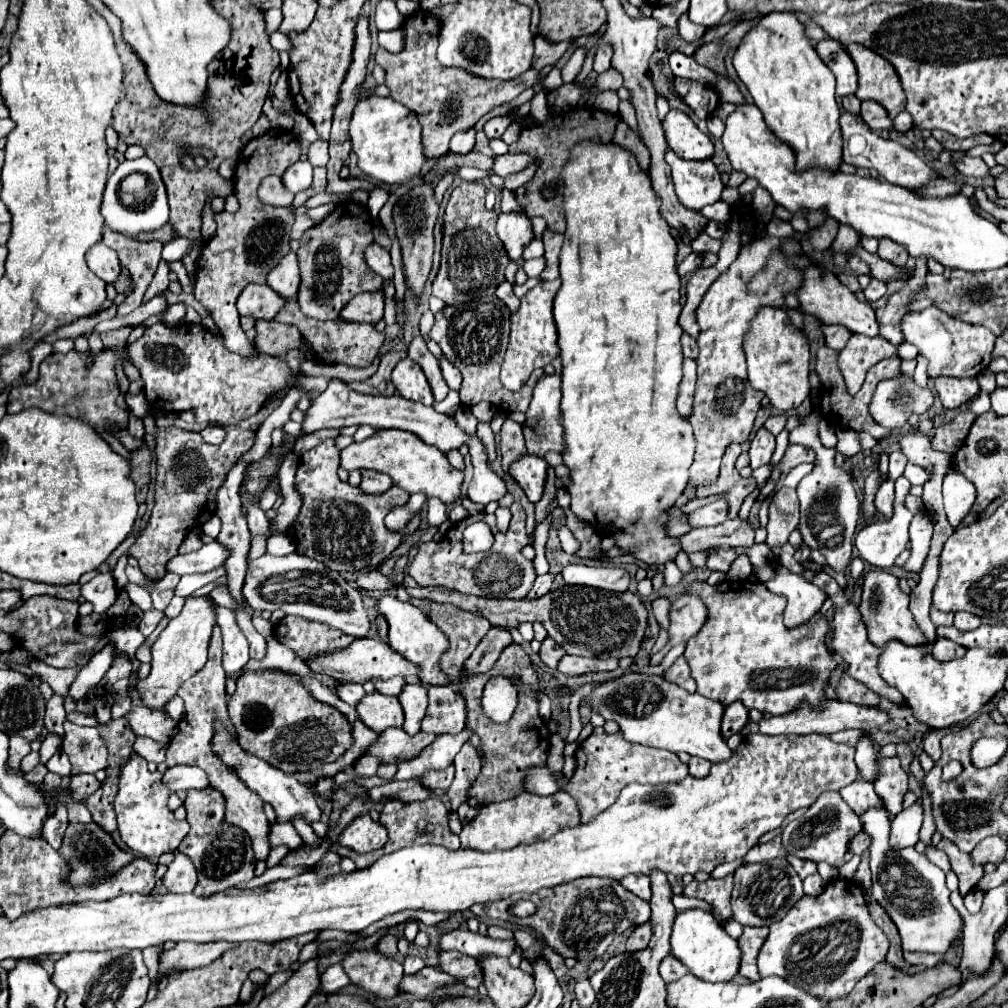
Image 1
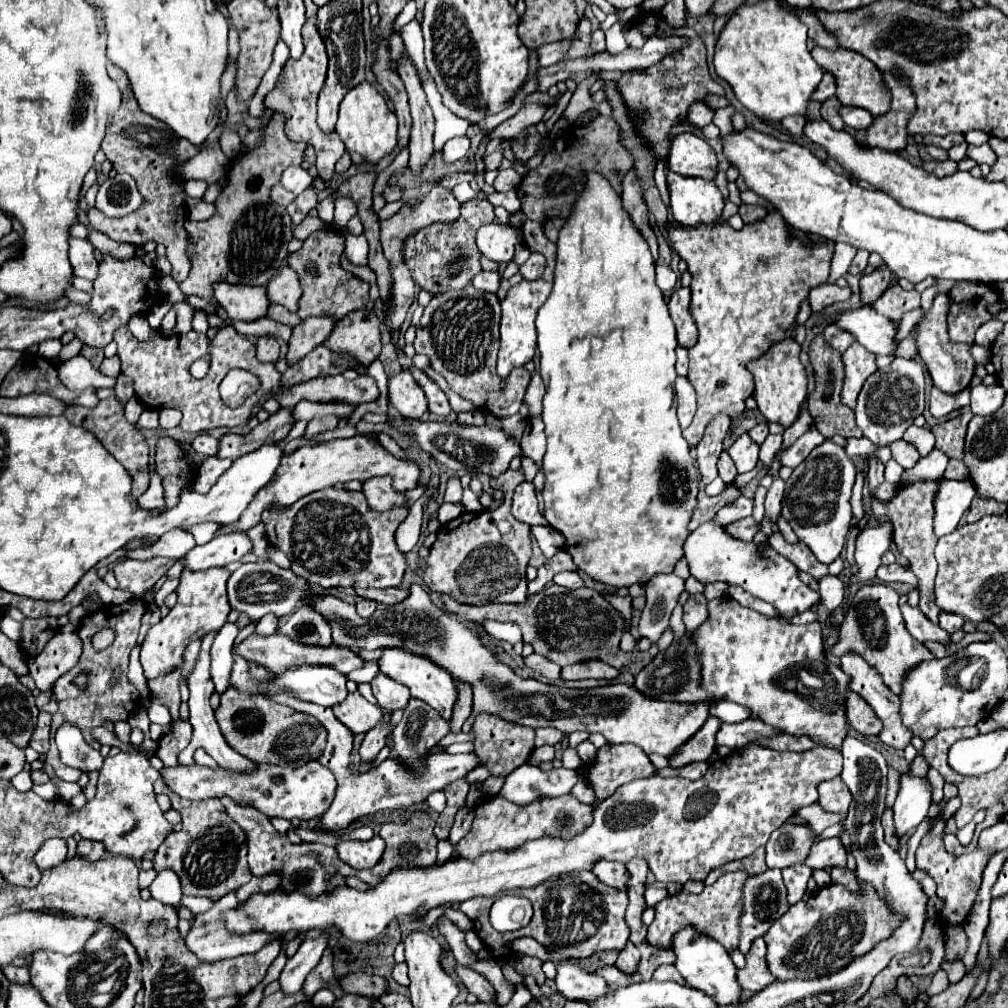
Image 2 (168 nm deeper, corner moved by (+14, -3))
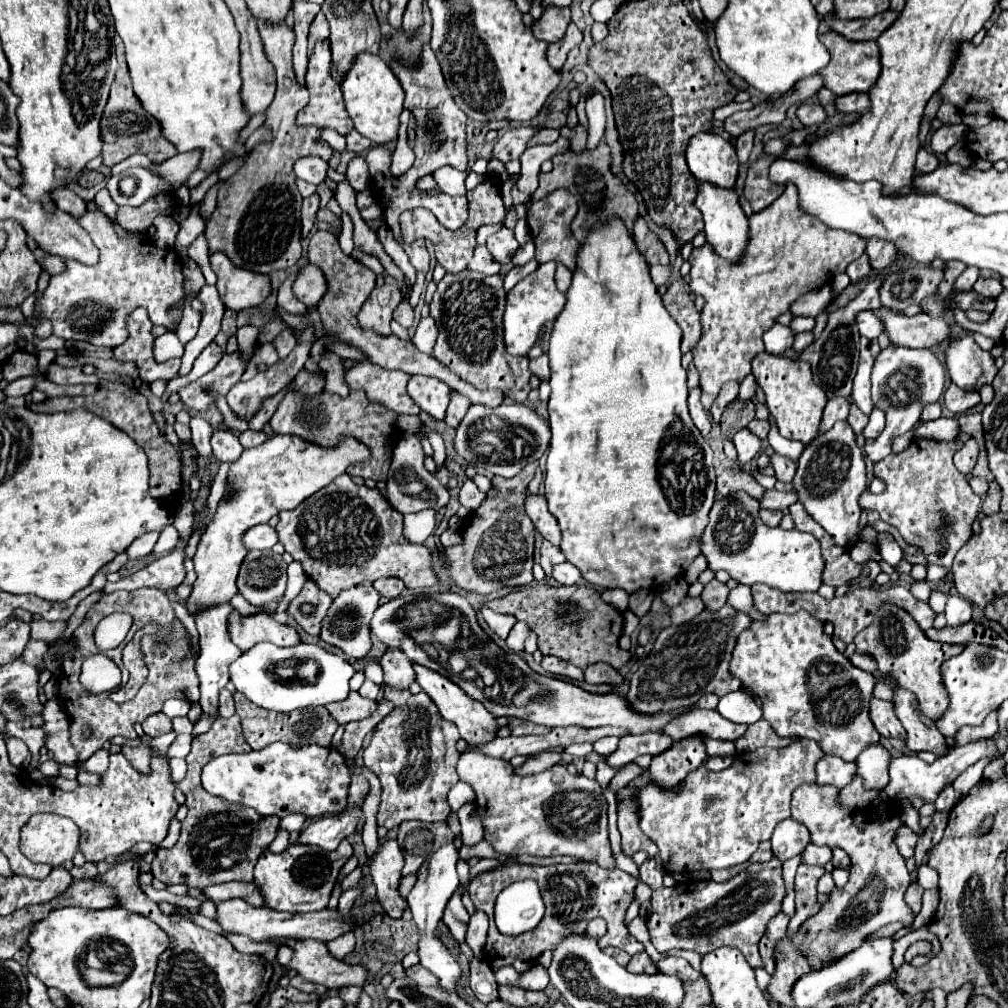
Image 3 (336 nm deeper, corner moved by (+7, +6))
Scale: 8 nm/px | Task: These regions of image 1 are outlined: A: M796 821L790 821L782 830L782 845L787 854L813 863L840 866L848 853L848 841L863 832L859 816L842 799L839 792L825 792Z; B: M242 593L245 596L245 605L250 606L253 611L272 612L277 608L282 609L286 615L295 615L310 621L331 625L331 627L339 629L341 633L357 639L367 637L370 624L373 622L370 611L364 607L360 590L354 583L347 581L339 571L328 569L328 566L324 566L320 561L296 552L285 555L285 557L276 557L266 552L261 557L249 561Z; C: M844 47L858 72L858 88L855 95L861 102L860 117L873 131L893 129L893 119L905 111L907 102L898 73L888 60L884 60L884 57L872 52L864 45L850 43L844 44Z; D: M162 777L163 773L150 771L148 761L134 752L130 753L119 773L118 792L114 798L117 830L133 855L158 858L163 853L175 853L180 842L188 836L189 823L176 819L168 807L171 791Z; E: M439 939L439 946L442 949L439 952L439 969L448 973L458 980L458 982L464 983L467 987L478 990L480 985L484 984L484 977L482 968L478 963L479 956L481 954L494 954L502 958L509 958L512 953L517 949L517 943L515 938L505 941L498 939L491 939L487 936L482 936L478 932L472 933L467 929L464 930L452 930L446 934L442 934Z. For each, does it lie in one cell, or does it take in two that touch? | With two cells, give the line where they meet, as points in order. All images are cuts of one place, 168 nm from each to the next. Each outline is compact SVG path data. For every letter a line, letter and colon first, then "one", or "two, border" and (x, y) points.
A: one
B: one
C: two, border (861, 102), (864, 99), (875, 100), (892, 120)
D: one
E: two, border (442, 950), (453, 949), (473, 956), (477, 960)

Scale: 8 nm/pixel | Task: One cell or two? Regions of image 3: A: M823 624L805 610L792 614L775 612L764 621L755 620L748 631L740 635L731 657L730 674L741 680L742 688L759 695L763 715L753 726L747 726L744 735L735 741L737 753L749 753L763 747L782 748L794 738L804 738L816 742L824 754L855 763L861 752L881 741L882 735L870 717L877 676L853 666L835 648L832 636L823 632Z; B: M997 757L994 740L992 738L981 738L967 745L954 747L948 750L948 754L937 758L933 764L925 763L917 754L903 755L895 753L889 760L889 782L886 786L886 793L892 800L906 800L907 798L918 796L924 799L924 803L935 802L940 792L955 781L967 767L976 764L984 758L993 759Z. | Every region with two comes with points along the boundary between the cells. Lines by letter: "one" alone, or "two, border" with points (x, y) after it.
A: two, border (761, 718), (779, 736), (791, 739)
B: one

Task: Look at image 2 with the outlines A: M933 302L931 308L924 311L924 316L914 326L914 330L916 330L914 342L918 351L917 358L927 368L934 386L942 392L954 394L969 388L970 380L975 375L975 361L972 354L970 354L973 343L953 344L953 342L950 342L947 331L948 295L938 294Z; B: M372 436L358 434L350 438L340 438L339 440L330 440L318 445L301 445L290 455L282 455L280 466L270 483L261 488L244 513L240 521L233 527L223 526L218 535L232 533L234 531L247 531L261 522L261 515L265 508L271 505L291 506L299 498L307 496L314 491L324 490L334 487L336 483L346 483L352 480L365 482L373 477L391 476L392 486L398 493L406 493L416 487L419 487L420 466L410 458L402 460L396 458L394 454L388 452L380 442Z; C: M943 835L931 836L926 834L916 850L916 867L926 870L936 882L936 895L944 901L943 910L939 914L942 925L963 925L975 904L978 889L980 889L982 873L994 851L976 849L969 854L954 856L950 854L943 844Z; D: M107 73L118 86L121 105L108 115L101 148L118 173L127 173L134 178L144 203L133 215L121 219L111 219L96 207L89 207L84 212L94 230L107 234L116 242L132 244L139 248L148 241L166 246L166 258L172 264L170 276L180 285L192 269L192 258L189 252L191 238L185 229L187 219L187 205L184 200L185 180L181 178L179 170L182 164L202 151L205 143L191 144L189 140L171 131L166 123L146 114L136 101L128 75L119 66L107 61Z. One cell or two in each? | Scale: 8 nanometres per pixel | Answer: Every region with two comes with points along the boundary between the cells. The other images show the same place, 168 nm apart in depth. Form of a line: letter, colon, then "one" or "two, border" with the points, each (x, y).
A: one
B: one
C: one
D: one

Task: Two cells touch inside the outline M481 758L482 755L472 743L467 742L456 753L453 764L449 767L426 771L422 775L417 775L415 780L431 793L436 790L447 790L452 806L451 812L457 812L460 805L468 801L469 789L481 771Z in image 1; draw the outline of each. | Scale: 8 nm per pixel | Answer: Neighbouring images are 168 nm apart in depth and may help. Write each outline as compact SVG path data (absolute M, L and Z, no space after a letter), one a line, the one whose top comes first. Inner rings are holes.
M467 742L454 756L455 777L447 789L447 796L452 806L451 812L457 812L460 805L468 801L469 789L481 771L481 758L478 750Z
M451 764L449 767L446 767L446 769L426 771L422 773L422 775L417 775L415 780L417 780L422 787L434 793L436 790L449 789L454 777L455 768L454 765Z

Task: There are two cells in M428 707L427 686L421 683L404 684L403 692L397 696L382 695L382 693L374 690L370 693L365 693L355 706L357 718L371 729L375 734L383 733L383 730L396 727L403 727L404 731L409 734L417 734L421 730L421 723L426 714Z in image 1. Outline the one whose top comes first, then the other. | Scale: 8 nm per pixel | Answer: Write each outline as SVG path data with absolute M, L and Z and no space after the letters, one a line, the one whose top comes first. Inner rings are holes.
M405 683L403 692L397 696L400 706L404 710L404 731L411 735L419 733L428 707L427 686L421 685L421 683Z
M374 690L365 693L355 708L357 718L375 734L392 727L403 727L405 716L398 696L382 695Z

